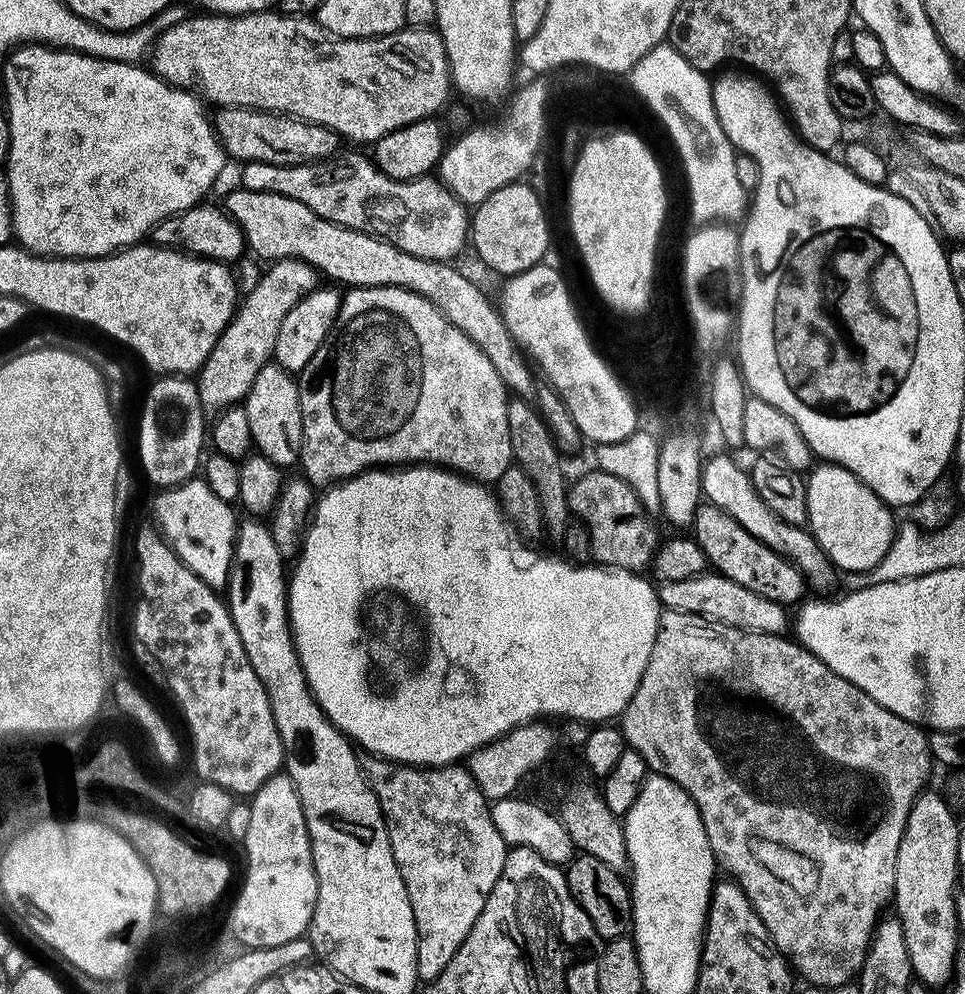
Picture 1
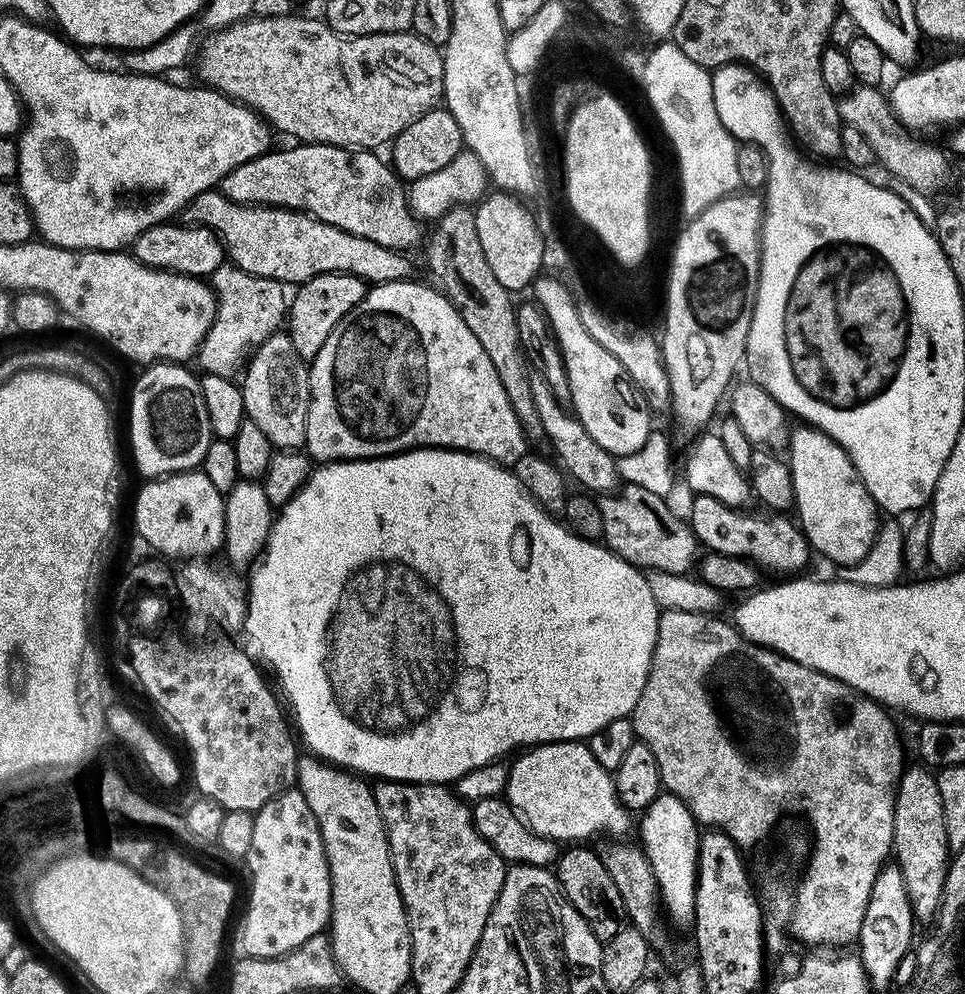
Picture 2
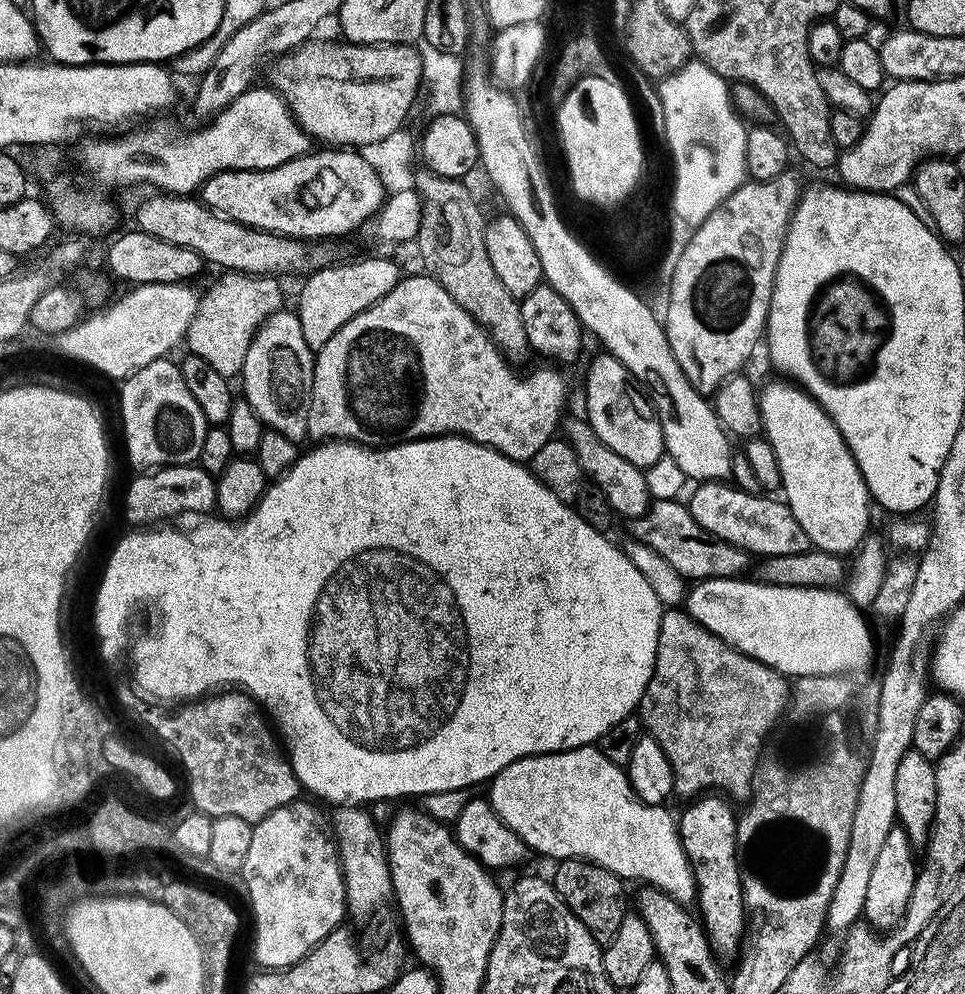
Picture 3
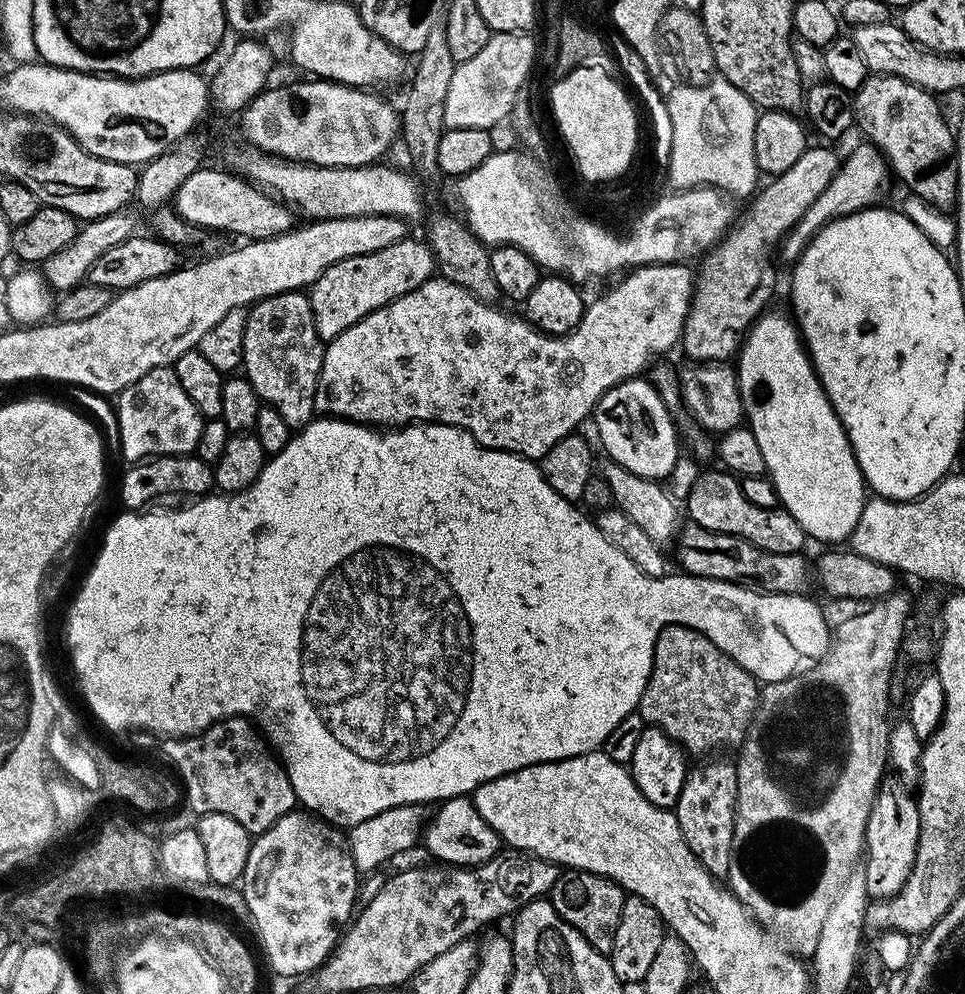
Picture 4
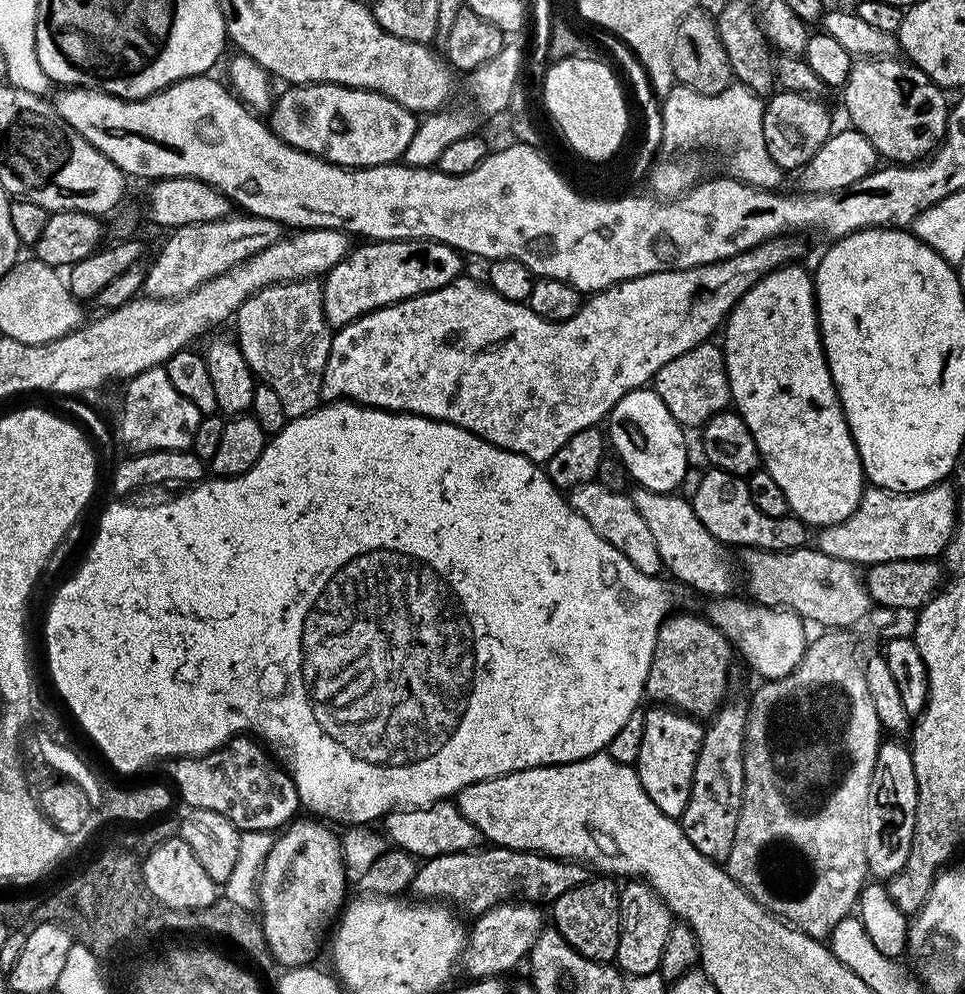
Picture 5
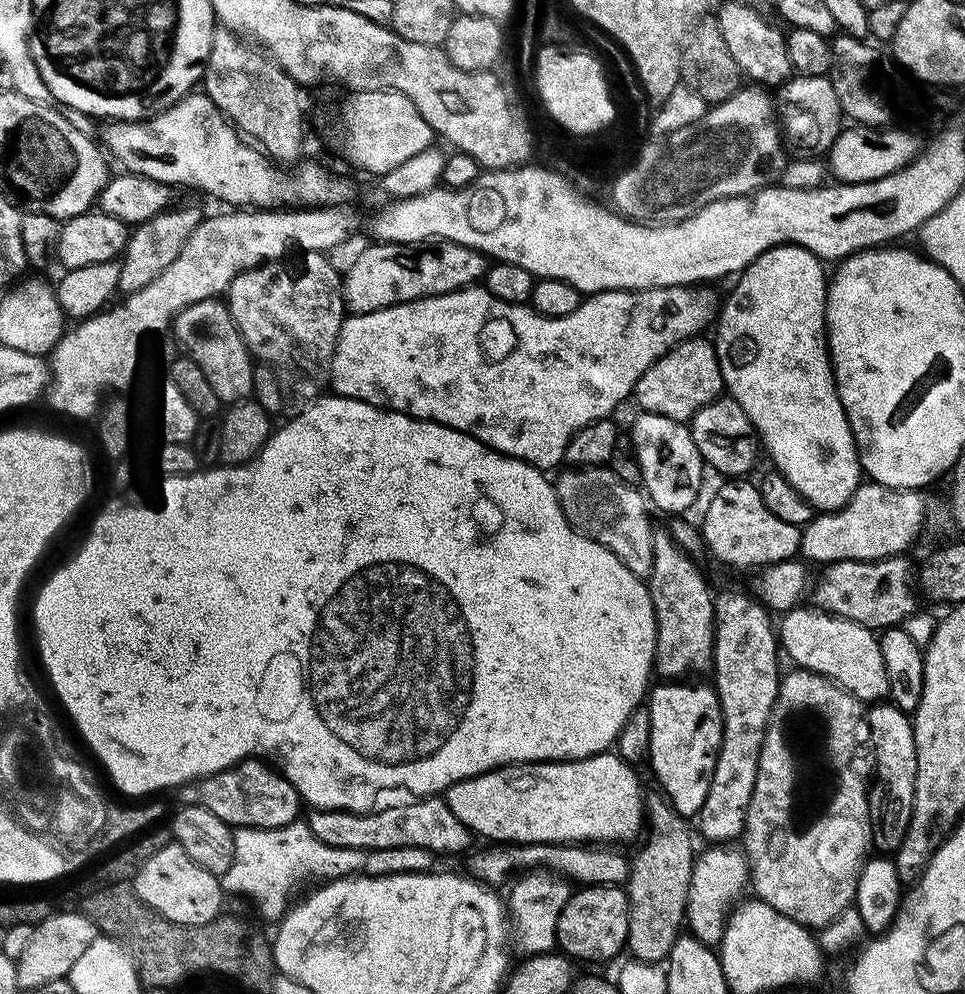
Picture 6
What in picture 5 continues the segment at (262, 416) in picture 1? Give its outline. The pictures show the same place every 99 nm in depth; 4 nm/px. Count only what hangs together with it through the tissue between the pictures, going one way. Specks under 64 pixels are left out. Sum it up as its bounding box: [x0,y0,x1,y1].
[234,278,334,418]

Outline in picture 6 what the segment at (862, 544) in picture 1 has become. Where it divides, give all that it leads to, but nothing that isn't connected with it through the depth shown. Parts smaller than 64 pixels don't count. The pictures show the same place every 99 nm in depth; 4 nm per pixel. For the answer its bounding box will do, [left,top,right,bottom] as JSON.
[714,244,862,512]

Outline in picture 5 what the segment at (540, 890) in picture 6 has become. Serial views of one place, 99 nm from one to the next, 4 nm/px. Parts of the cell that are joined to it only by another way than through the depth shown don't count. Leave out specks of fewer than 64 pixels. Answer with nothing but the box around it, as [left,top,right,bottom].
[462,902,546,978]

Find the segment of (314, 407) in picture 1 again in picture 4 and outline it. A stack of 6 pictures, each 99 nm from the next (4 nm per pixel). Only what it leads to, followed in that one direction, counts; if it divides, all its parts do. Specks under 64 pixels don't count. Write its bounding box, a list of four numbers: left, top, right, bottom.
[316,262,694,462]

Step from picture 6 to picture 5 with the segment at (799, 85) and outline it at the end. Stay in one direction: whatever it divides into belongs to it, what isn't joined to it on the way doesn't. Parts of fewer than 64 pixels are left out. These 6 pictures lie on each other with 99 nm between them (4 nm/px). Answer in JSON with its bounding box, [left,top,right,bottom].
[760,91,834,170]

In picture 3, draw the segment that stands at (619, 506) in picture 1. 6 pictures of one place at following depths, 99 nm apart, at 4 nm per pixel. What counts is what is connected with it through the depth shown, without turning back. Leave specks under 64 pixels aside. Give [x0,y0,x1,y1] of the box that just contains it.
[631,499,750,582]

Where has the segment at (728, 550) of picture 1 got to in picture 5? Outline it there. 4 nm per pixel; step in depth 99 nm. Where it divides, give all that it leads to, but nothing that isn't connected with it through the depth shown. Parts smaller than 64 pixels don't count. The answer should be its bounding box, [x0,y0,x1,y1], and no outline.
[691,467,810,552]

